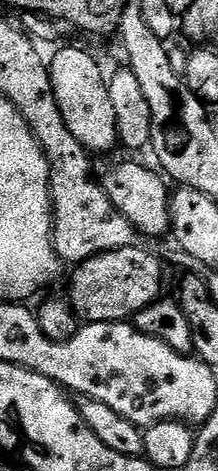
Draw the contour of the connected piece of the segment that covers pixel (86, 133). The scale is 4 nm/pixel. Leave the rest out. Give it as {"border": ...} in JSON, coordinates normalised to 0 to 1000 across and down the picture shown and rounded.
{"border":[[[298,100],[284,108],[261,108],[234,117],[225,134],[225,161],[234,180],[252,189],[252,214],[271,214],[271,240],[289,240],[289,257],[307,257],[307,274],[344,282],[344,291],[417,325],[500,325],[523,310],[541,310],[537,251],[528,229],[509,225],[509,197],[491,174],[486,153],[463,153],[463,142],[390,108],[367,108],[353,100]]]}

